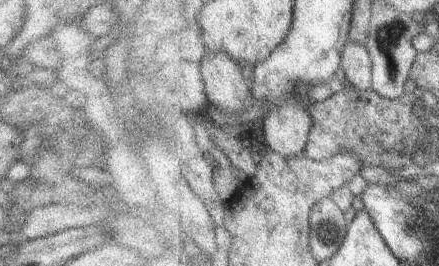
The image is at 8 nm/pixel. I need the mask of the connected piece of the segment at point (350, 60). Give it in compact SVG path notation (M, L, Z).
M351 39L343 52L342 68L351 85L362 90L372 89L375 63L366 45Z

